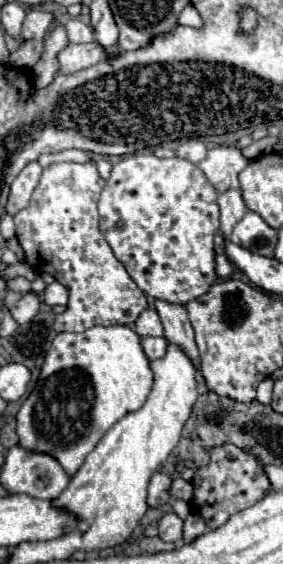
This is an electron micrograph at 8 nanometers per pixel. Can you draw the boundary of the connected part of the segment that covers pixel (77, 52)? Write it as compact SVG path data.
M86 43L86 45L68 45L64 47L58 55L58 73L60 75L72 75L78 73L86 67L96 65L98 61L102 61L102 47L98 47L98 43Z

